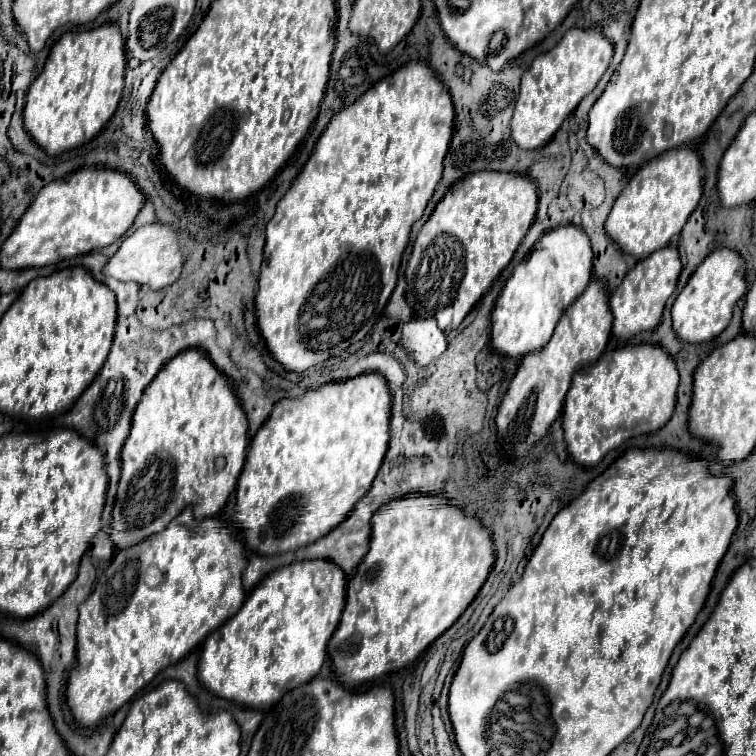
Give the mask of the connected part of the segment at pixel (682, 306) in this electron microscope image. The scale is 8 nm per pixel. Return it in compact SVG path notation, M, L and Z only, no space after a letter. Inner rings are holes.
M716 249L694 271L682 293L672 307L674 331L682 341L704 343L718 337L730 323L734 305L746 293L746 265L744 259L732 249Z

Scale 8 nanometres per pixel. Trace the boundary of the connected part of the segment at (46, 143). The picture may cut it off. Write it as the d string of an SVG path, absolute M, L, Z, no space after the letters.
M118 23L64 33L26 93L26 131L48 155L58 155L90 141L102 131L118 107L124 87L124 67L124 39Z

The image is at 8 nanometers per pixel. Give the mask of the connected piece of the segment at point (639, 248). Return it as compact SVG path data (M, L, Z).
M676 147L646 163L626 185L606 219L606 231L628 255L644 259L672 243L702 197L702 163L694 149Z

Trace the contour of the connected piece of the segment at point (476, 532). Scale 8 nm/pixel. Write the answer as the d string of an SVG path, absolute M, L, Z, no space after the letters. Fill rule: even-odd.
M410 493L402 499L392 499L390 503L386 503L386 507L382 507L382 511L378 511L378 515L374 515L372 519L372 527L374 527L374 535L370 535L370 549L368 553L364 555L362 563L358 565L356 573L352 575L352 579L348 581L348 589L346 589L346 607L344 607L344 613L342 613L342 619L340 619L340 625L338 629L334 631L330 643L328 643L328 653L330 653L330 659L332 659L332 665L336 667L336 671L342 675L342 679L356 687L360 683L366 683L374 677L380 677L384 675L386 671L398 671L406 665L410 665L432 641L436 641L446 629L452 627L452 623L466 611L466 607L474 601L476 593L480 591L480 587L484 585L488 573L492 571L494 567L494 561L496 561L496 549L494 549L494 539L492 539L492 531L476 517L472 515L466 515L464 509L448 503L448 499L440 497L440 495L424 495L424 493ZM354 599L358 601L360 609L354 611Z

